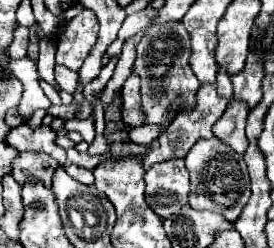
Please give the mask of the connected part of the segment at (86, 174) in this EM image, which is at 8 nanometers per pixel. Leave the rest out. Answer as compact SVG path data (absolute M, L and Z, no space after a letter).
M66 161L66 163L64 163L64 169L66 169L76 181L80 181L80 183L86 183L86 185L92 185L92 183L94 183L92 171L88 171L88 169L84 169L84 167L78 167L78 165Z

